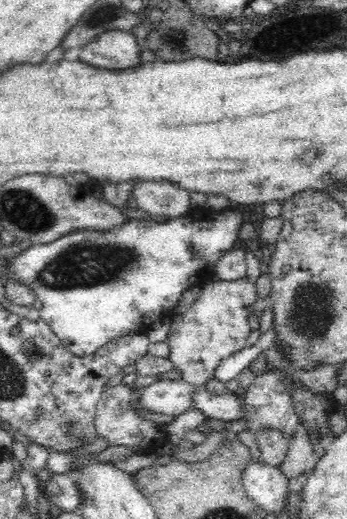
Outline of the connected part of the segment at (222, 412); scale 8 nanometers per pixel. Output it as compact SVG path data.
M204 387L195 389L189 409L203 413L206 418L231 422L240 419L242 415L240 404L239 396L235 393L226 390L218 395Z

